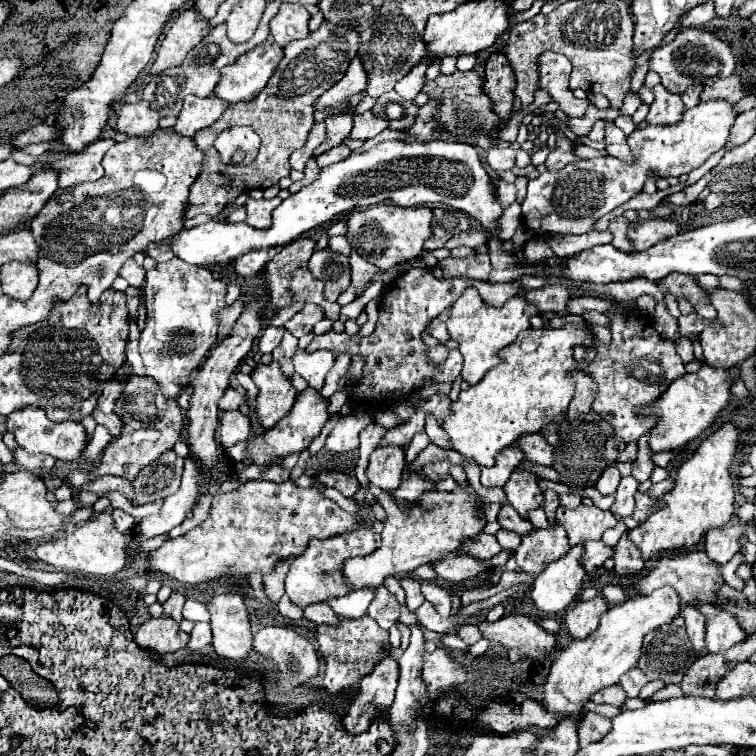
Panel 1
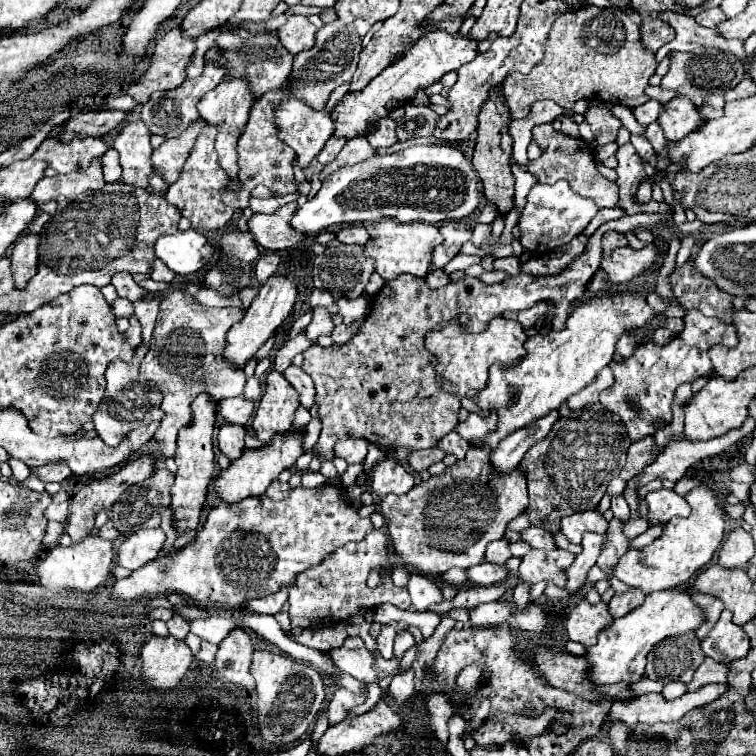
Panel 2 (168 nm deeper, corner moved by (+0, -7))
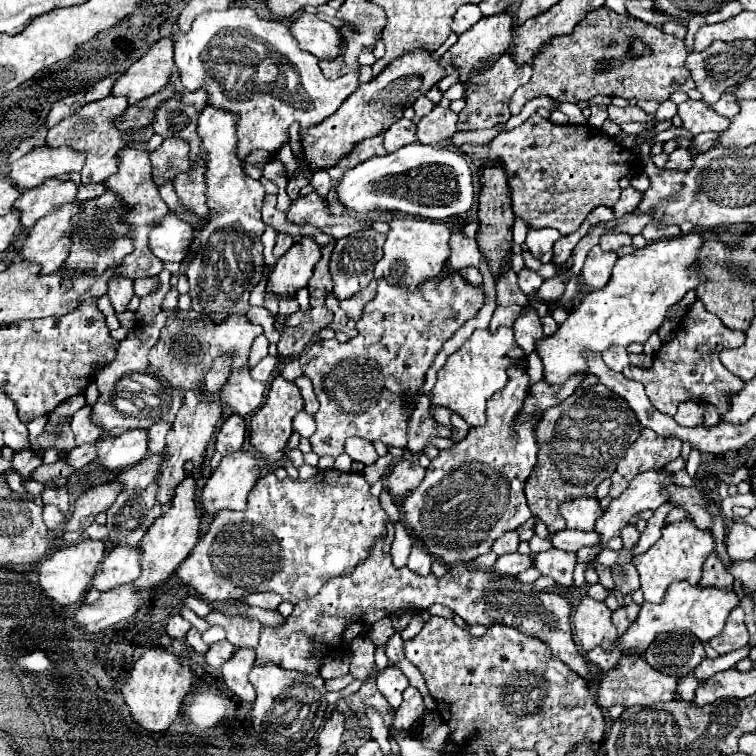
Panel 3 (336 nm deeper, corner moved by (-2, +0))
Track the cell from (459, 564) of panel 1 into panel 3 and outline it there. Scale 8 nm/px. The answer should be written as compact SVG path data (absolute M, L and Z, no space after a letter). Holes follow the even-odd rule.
M503 554L493 564L493 570L505 576L517 576L527 568L531 568L531 556L521 556L521 554Z

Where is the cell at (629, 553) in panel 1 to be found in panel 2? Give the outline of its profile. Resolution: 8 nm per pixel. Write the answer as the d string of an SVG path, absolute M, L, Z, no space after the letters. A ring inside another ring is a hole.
M631 589L629 593L619 593L619 595L615 595L615 597L611 599L611 603L609 603L609 613L611 613L613 619L619 619L619 617L627 615L629 611L637 609L637 607L643 603L643 599L645 599L643 591L637 591L637 589Z

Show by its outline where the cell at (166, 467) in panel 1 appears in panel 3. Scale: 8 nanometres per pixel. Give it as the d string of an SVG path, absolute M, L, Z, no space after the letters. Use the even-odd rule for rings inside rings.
M149 484L143 492L121 492L107 510L109 540L115 546L137 546L147 528L161 516L163 506L157 500L159 484Z

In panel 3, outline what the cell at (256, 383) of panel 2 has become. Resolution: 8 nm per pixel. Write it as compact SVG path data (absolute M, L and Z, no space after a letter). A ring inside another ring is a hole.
M265 356L255 368L251 368L251 378L259 382L267 382L271 372L275 370L275 364L277 364L277 356Z

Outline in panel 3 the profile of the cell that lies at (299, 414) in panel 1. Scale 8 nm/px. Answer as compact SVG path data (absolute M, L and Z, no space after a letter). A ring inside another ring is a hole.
M239 450L225 456L217 470L209 476L201 504L213 516L219 510L243 510L247 508L247 494L259 480L259 458L253 452Z

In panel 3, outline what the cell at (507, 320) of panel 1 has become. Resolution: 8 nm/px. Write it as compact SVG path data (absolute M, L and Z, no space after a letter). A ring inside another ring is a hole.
M497 328L495 332L491 330L475 330L471 334L471 338L457 350L453 352L447 360L445 360L445 366L437 372L437 384L433 388L433 404L439 404L439 406L447 406L451 408L453 412L459 412L469 426L483 426L485 424L485 406L487 406L487 400L497 392L501 390L505 384L507 384L507 368L509 366L515 366L515 364L527 364L527 356L523 352L523 348L517 346L515 342L515 336L513 336L513 328Z

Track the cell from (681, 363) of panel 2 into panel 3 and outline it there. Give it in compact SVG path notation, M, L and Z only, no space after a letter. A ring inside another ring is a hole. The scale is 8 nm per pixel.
M697 300L689 312L685 314L685 324L679 326L673 340L665 342L659 352L653 356L653 364L649 368L629 366L625 376L643 382L645 392L653 406L669 416L677 412L677 404L687 398L707 398L719 414L727 410L729 396L743 388L743 380L731 374L719 360L719 352L723 348L739 348L745 342L745 332L729 330L715 314L707 312L703 302Z

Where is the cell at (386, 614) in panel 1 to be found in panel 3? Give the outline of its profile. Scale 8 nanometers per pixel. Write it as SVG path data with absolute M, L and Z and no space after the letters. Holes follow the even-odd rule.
M395 632L395 634L387 640L385 652L387 652L387 658L389 658L391 662L397 662L397 660L403 658L403 640L401 640L399 632Z

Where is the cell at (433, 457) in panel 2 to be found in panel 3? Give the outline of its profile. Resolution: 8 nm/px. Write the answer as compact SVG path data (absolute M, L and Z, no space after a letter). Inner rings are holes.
M419 396L415 410L411 414L409 422L409 442L407 442L407 452L411 454L423 454L423 448L429 446L429 438L435 436L445 436L451 434L445 426L435 422L429 414L429 398Z

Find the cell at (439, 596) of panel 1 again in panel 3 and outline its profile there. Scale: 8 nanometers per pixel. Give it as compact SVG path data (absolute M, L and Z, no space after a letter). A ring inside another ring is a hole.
M415 546L413 550L411 550L411 556L409 556L409 564L407 564L407 568L409 570L413 570L415 574L419 574L419 576L427 576L431 570L431 556L429 556L429 552L425 550L425 548L419 548L419 546Z

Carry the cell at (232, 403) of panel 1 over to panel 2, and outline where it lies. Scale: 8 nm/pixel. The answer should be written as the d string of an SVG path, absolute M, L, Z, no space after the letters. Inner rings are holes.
M243 395L233 397L233 399L223 399L219 403L219 413L225 421L229 423L237 423L237 425L247 425L253 417L255 411L255 403L245 399Z

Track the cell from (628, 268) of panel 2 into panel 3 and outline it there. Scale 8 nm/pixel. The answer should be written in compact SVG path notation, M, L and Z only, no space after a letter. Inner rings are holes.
M593 246L587 254L581 278L589 288L603 288L607 280L611 278L611 268L615 266L617 254L615 252L603 252L601 246Z

